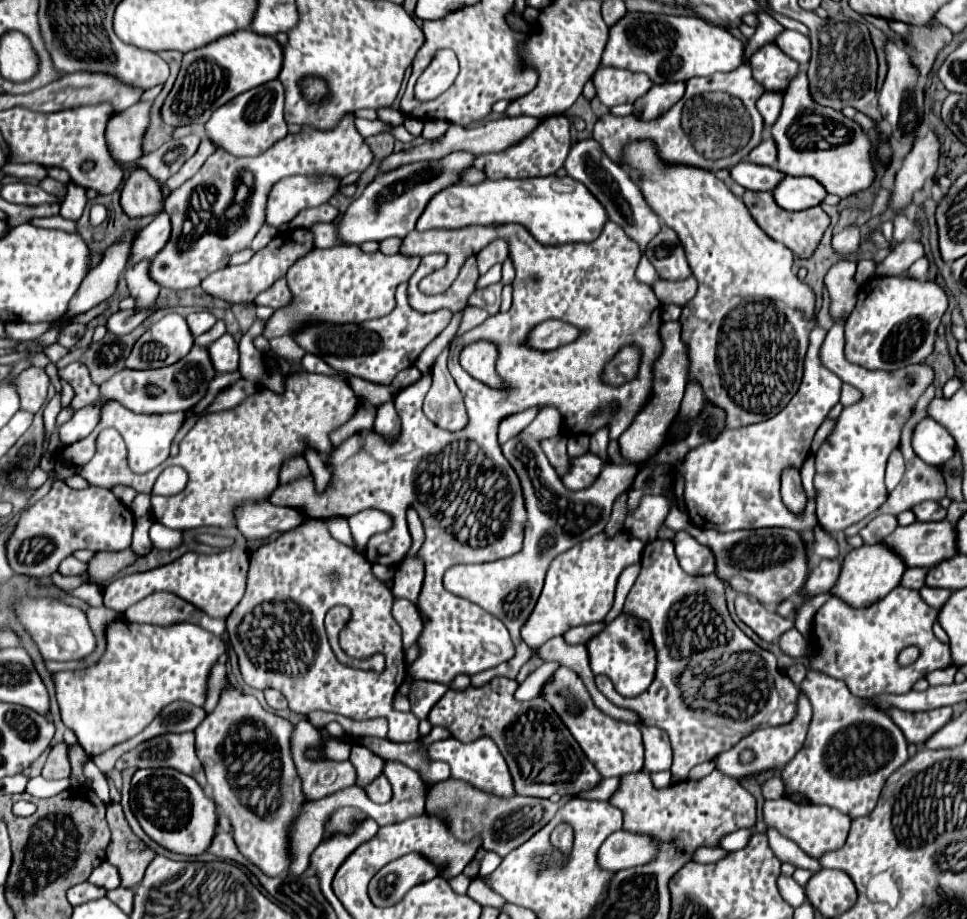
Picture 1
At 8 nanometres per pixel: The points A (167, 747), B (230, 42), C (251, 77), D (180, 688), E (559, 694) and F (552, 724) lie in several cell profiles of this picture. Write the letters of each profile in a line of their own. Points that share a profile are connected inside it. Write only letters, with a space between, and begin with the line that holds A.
A
B C
D
E
F

